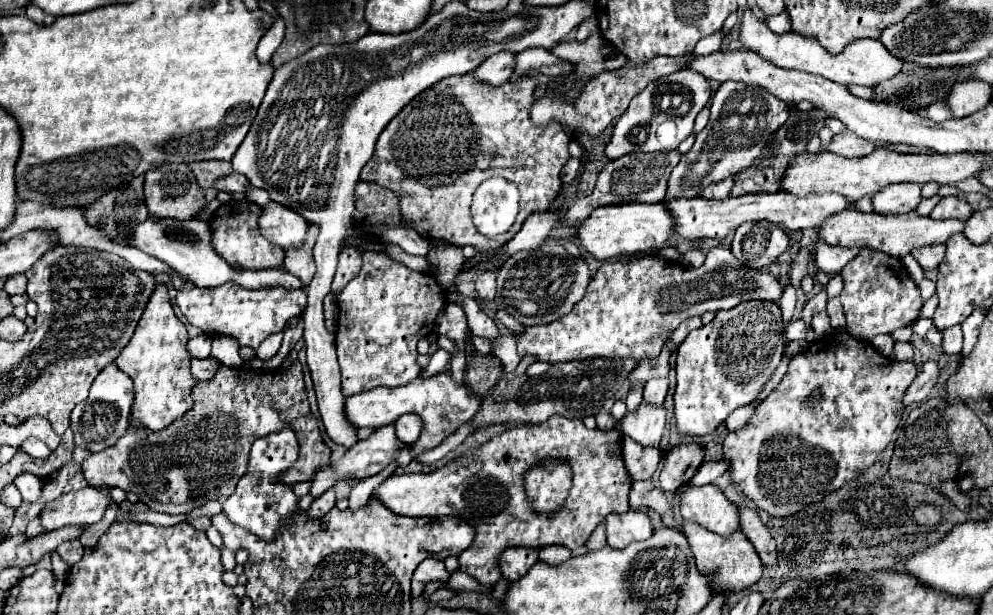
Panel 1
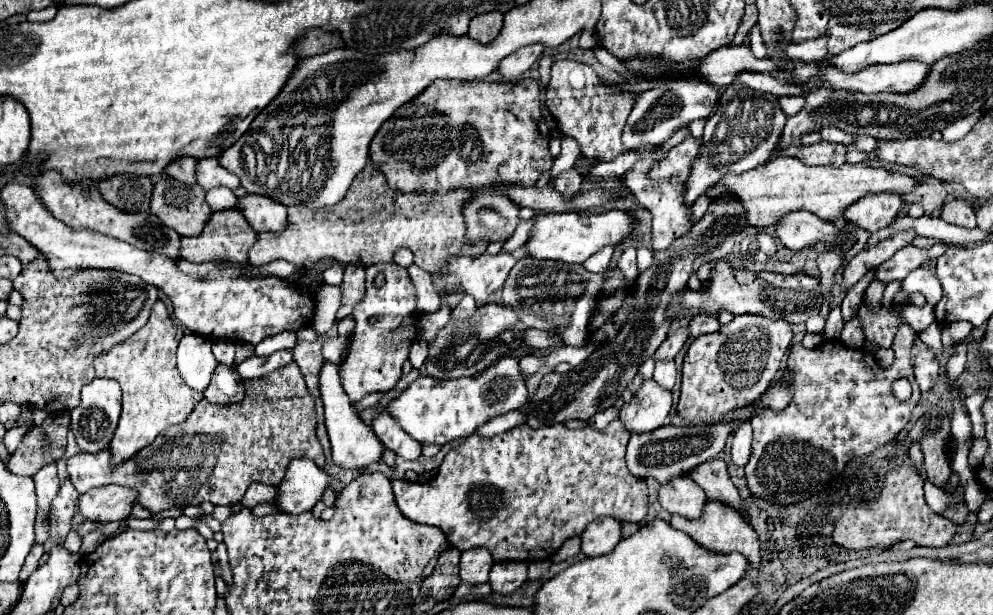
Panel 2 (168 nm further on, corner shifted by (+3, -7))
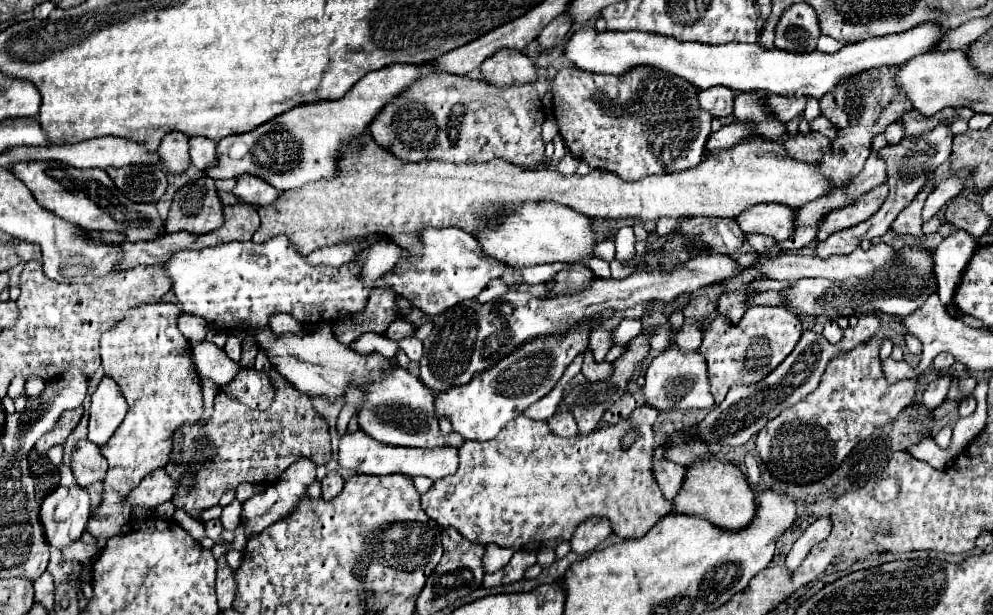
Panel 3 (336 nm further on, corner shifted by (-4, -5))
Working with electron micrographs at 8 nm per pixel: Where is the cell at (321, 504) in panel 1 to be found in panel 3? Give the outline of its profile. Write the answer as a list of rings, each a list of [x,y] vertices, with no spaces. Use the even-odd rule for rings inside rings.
[[[329,472],[329,474],[327,474],[323,480],[321,480],[323,498],[325,498],[325,500],[335,498],[335,494],[339,494],[339,492],[341,492],[343,484],[345,484],[345,480],[343,480],[343,478],[341,478],[337,472]]]

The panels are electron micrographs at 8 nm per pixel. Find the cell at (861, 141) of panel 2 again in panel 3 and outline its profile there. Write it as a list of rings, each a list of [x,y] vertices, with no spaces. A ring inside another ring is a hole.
[[[893,122],[893,124],[885,130],[885,136],[887,136],[889,144],[897,144],[897,142],[903,138],[903,124]]]

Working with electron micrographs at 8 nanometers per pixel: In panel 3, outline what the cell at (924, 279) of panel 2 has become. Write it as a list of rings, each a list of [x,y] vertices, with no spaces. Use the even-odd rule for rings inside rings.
[[[955,230],[949,234],[935,250],[935,276],[937,276],[937,294],[941,302],[951,304],[955,296],[955,286],[959,286],[959,278],[967,268],[971,254],[975,252],[975,240],[965,230]]]

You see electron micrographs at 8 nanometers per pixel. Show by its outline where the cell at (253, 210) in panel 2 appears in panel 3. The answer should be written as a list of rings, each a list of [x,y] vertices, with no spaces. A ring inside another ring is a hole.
[[[241,174],[237,178],[237,184],[233,188],[233,194],[247,204],[273,204],[279,196],[279,190],[273,186],[267,186],[261,178],[255,178],[253,174]]]

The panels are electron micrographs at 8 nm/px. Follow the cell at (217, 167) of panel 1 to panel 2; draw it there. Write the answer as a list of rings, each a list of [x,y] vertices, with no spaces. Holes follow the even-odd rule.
[[[186,156],[184,160],[178,158],[164,172],[168,176],[172,176],[174,180],[184,182],[184,184],[196,184],[196,160],[192,160],[190,156]]]

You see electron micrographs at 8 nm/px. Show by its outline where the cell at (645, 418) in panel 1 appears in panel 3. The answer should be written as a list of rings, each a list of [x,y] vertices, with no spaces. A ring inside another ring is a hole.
[[[673,346],[665,352],[661,352],[645,370],[645,400],[649,406],[657,408],[657,410],[671,410],[675,408],[675,404],[679,404],[681,398],[691,398],[687,408],[695,408],[695,400],[697,400],[697,410],[699,408],[711,408],[715,402],[711,398],[711,390],[709,390],[709,382],[707,382],[707,362],[703,358],[703,354],[699,354],[699,350],[693,352],[683,352],[679,346]]]

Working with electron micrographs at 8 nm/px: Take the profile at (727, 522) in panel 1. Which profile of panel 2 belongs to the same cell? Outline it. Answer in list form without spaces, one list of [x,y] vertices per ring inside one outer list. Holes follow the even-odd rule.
[[[690,476],[674,478],[670,484],[662,486],[658,500],[664,510],[668,510],[670,514],[680,514],[688,520],[700,518],[708,502],[704,490]]]

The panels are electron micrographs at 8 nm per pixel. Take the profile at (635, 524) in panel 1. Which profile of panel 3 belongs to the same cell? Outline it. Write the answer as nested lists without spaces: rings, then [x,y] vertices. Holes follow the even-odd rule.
[[[587,518],[575,528],[571,538],[571,550],[577,554],[589,554],[611,534],[611,524],[607,518]]]

